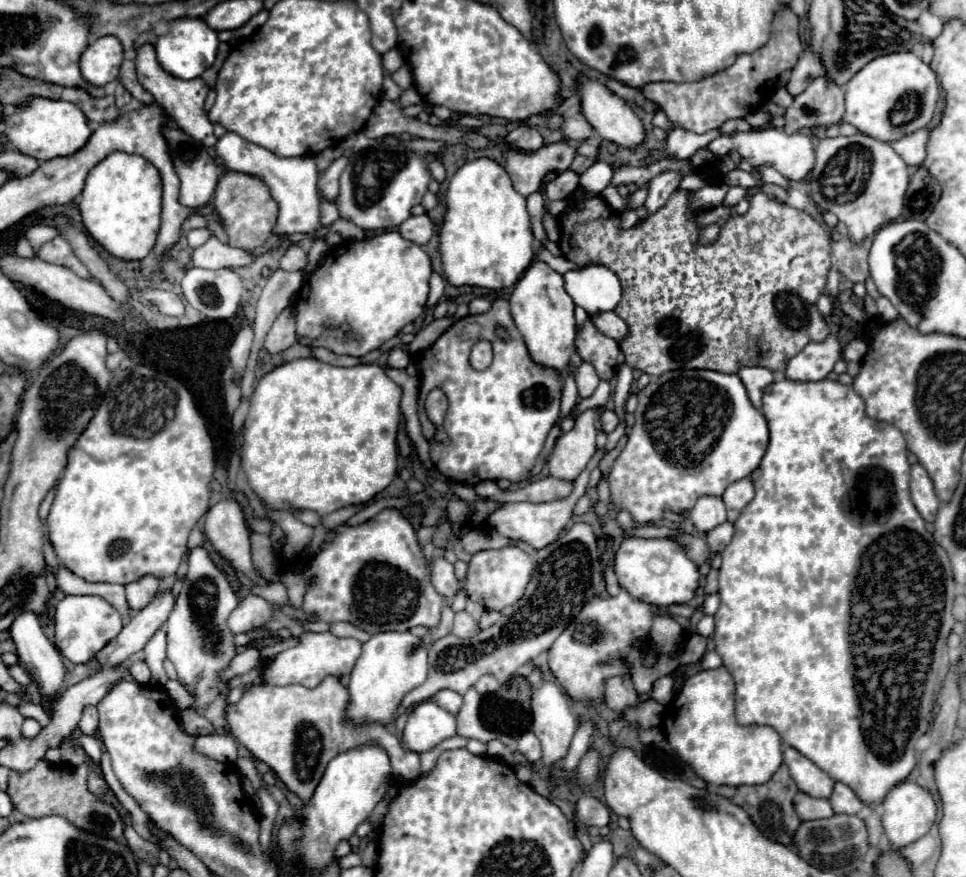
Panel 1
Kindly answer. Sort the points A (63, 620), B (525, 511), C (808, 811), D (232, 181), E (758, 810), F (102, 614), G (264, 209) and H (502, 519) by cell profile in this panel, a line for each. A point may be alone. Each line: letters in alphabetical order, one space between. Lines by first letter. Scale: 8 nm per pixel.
A F
B H
C
D G
E

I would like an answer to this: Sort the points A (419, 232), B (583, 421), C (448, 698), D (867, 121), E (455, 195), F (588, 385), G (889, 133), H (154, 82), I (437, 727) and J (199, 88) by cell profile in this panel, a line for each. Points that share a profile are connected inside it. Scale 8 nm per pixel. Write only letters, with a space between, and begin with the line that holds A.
A
B
C
D G
E
F
H J
I

